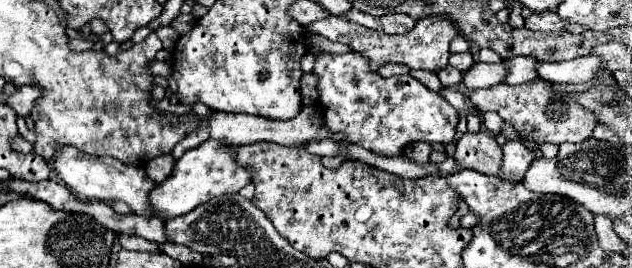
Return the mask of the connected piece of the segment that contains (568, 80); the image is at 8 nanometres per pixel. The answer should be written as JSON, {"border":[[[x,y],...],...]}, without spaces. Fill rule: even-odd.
{"border":[[[595,54],[581,56],[567,62],[553,62],[553,64],[539,64],[537,74],[553,84],[585,84],[593,80],[599,72],[603,72],[603,60],[599,60]]]}

